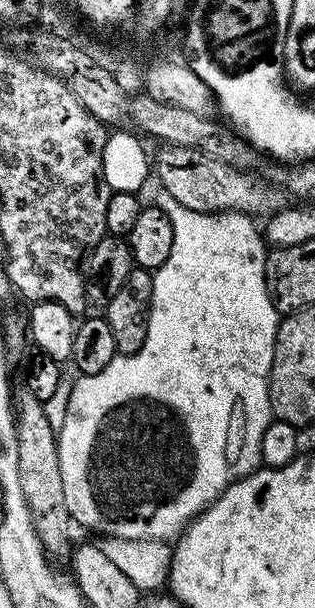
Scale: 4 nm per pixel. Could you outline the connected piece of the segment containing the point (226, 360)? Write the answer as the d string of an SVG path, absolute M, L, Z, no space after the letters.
M160 193L159 196L157 205L169 216L169 224L173 224L173 252L169 252L169 260L165 260L165 264L161 264L161 268L153 274L151 315L147 321L145 344L141 344L136 354L119 354L96 374L80 376L77 364L71 358L60 363L56 391L43 403L45 416L48 417L50 426L57 432L61 484L65 484L65 500L69 504L72 519L95 534L108 534L111 537L107 541L102 541L102 551L129 580L133 580L134 586L141 592L162 589L159 587L162 585L164 587L170 577L173 550L169 544L167 546L162 542L166 538L178 539L187 529L191 519L216 502L238 478L260 469L261 436L265 436L265 428L273 420L269 379L275 337L281 317L273 304L270 292L267 291L265 264L268 247L265 245L260 227L259 230L255 227L256 219L252 215L238 214L232 210L222 210L220 214L195 212L193 208L185 208L185 204L177 204L177 200L167 193Z

